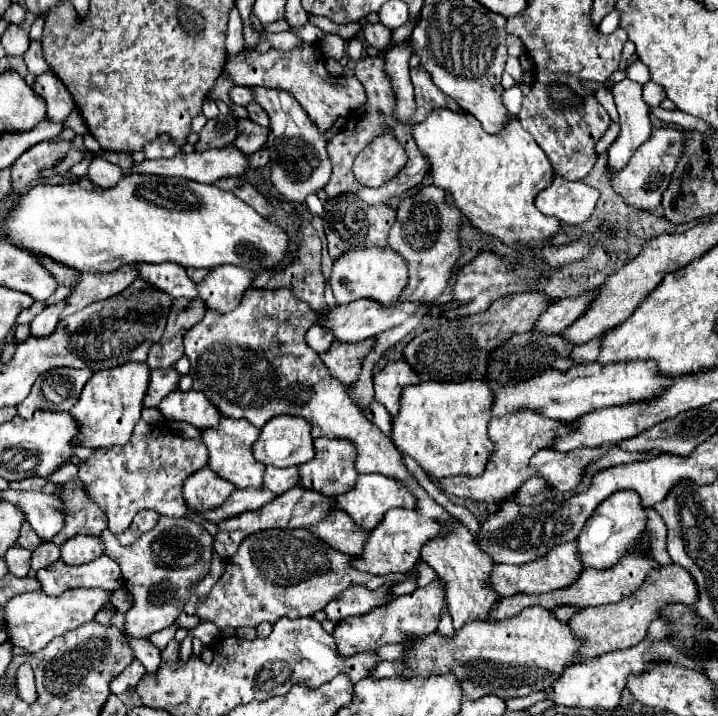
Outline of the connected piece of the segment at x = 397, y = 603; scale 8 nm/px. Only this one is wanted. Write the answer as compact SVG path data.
M437 580L427 588L417 588L411 594L391 600L383 608L373 608L363 616L351 616L351 620L339 622L333 632L333 638L341 656L353 656L357 652L377 650L385 644L397 644L405 642L407 638L421 638L435 632L443 608L445 608L445 584L443 580Z

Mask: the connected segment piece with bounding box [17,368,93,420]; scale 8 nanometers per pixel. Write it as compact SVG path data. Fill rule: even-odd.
M53 368L39 376L33 384L31 394L17 406L17 414L21 418L31 418L35 410L51 410L51 412L69 412L91 378L91 370L75 370L75 368Z

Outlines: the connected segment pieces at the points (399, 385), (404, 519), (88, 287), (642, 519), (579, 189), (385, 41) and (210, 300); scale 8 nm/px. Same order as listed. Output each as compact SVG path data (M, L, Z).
M405 360L387 362L385 368L373 376L375 400L381 402L391 412L391 416L397 416L401 390L409 384L419 384L419 382L421 382L419 376Z
M391 508L385 514L383 522L371 532L363 554L357 556L353 566L357 570L369 572L369 574L379 574L379 576L403 574L403 572L411 570L415 566L415 562L421 558L419 552L421 552L423 544L427 544L427 540L431 540L431 538L443 536L445 532L447 532L447 526L439 520L423 518L415 510L407 510L407 508Z
M119 268L119 272L111 272L107 276L101 274L83 274L77 288L67 298L67 312L77 312L93 302L107 300L119 292L123 292L137 278L133 268Z
M619 490L611 494L605 502L599 504L593 516L585 522L585 528L577 538L579 554L585 568L605 570L617 564L627 554L627 550L641 540L641 536L645 534L645 524L647 524L647 508L641 504L639 494L635 494L633 490Z
M555 176L553 184L541 190L535 198L535 206L565 224L583 224L591 218L599 192L583 182L569 182Z
M381 22L379 24L367 24L363 28L363 34L365 34L365 40L369 46L373 46L375 50L383 50L389 46L391 42L391 30L385 28Z
M219 266L213 268L203 282L199 282L199 296L205 300L207 308L217 312L231 312L241 302L245 290L253 282L251 272L245 268Z

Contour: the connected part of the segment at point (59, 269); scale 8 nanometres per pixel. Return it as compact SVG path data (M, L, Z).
M37 258L43 266L47 266L47 270L57 278L57 282L63 286L69 286L69 284L75 284L77 282L77 278L79 278L79 272L75 270L75 268L67 268L67 266L63 266L63 264L57 264L57 262L53 262L53 260L49 260L49 258Z

